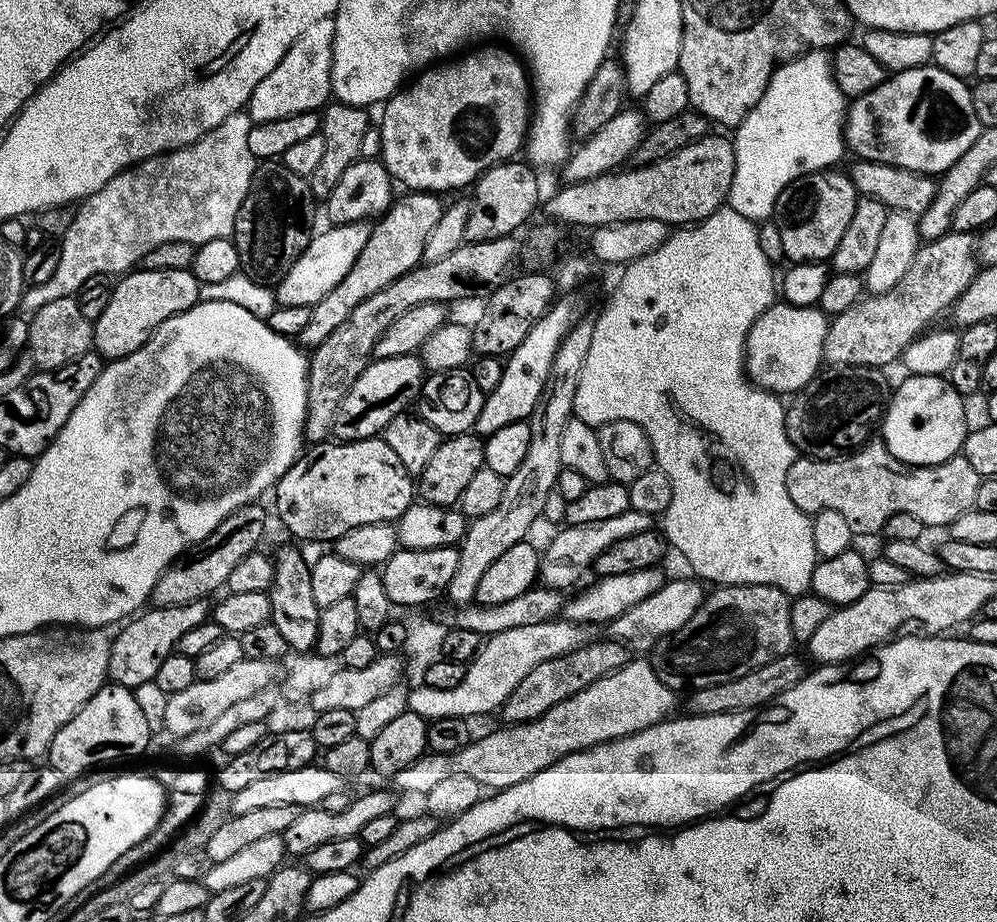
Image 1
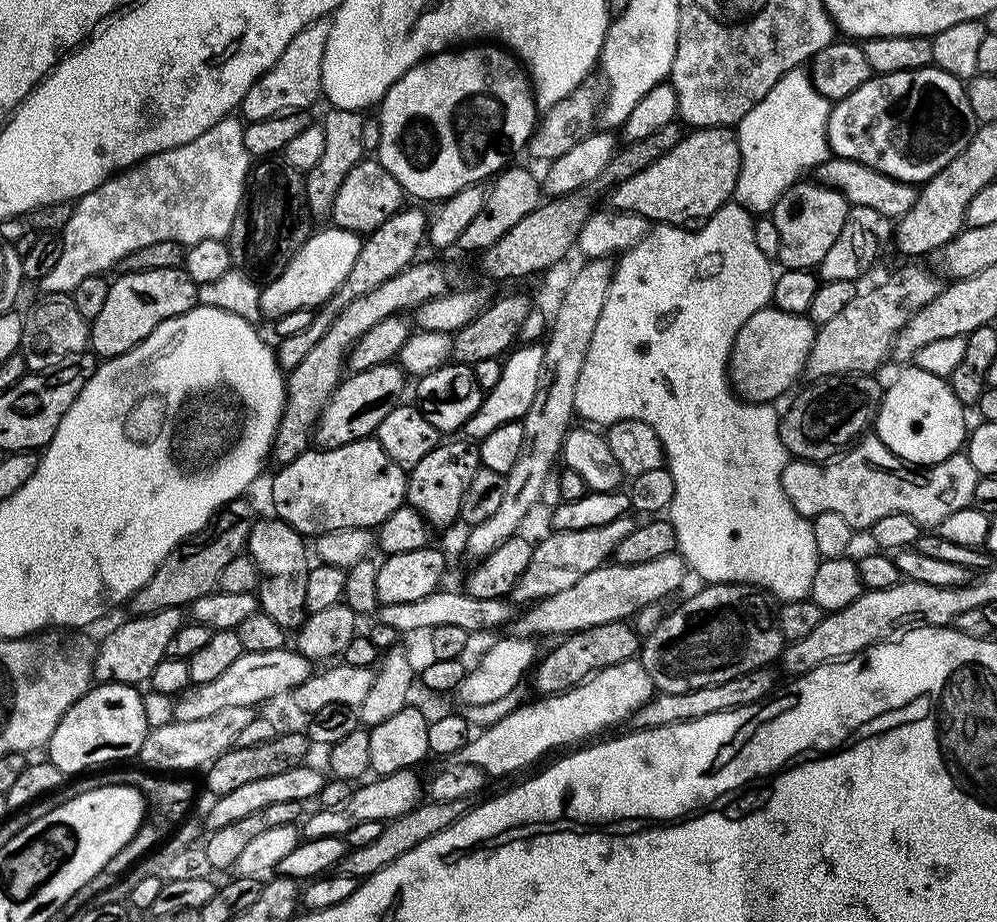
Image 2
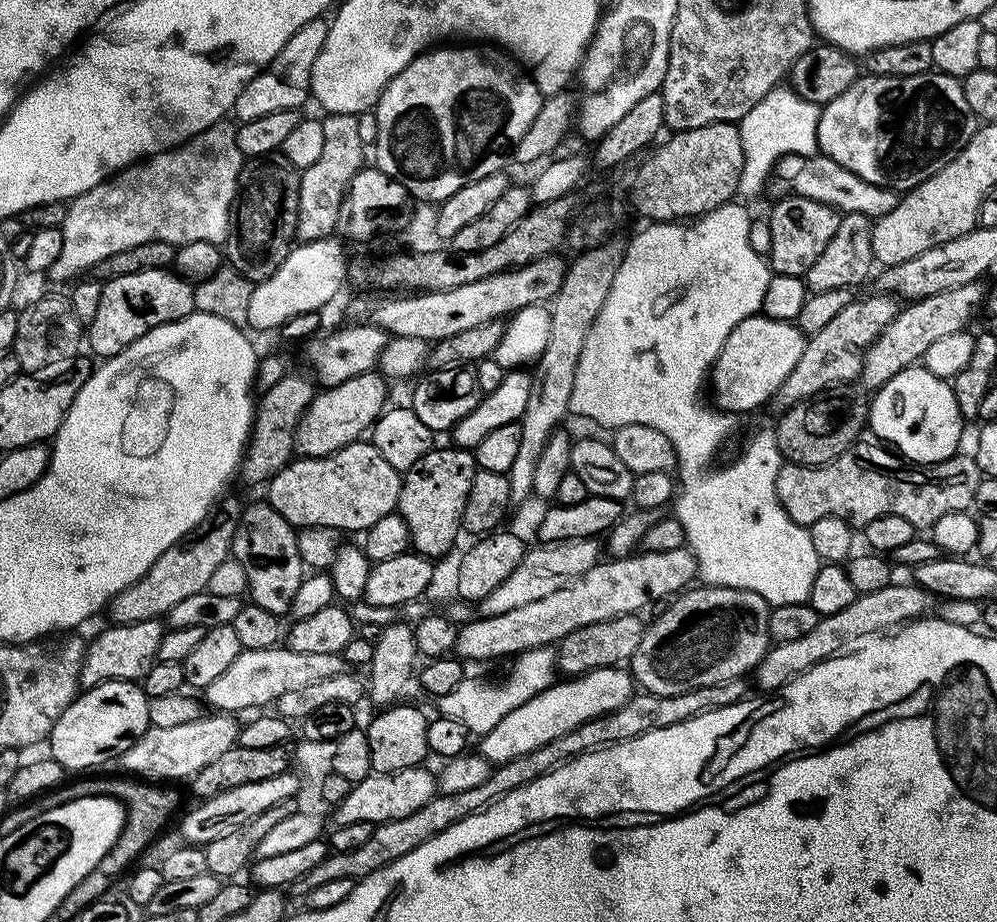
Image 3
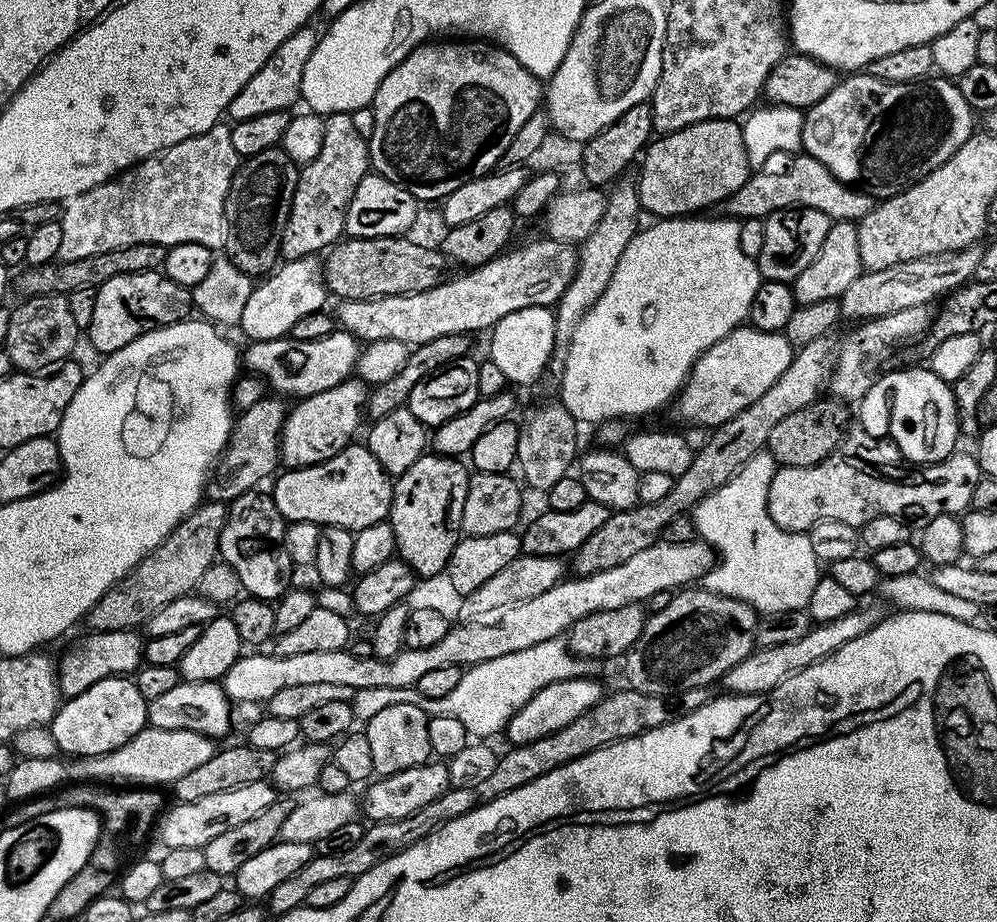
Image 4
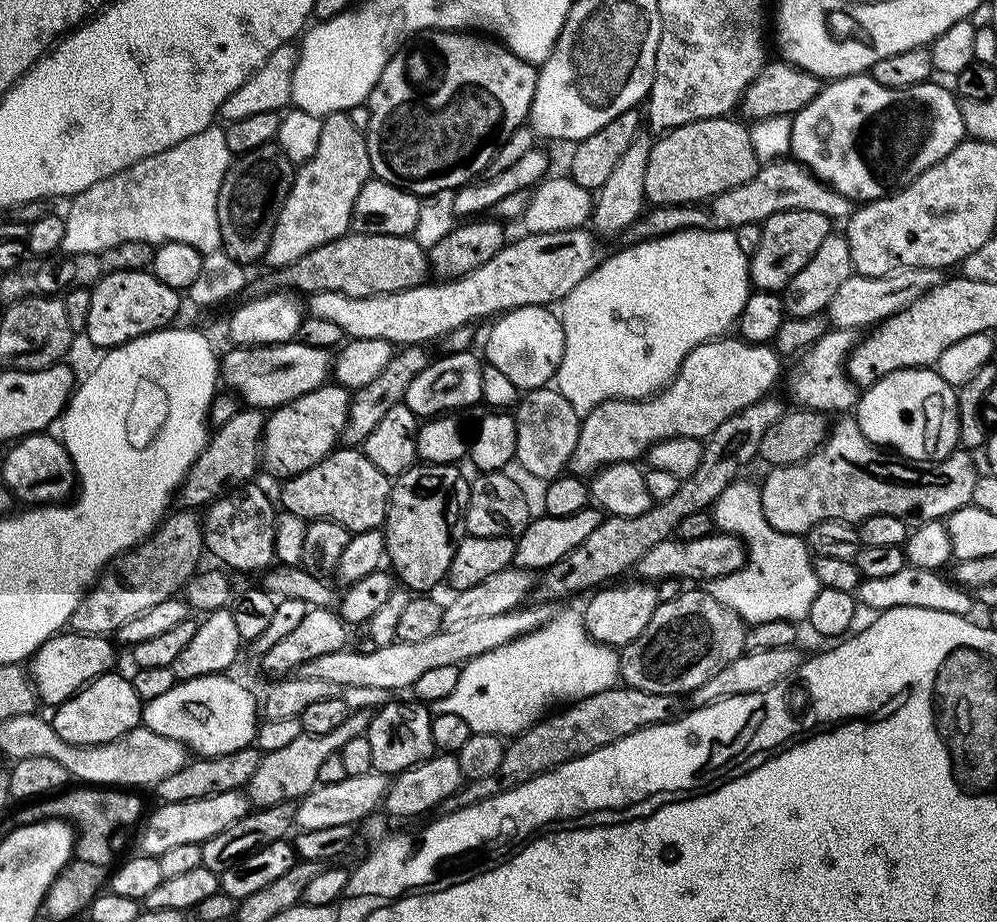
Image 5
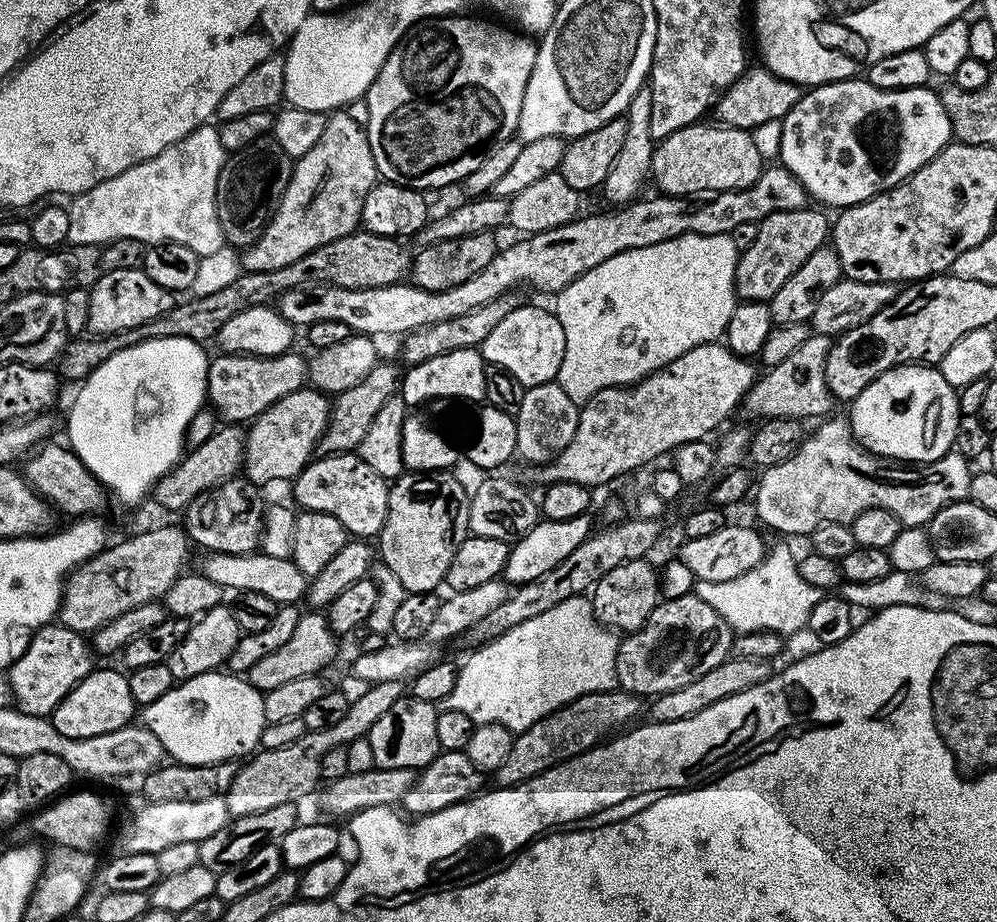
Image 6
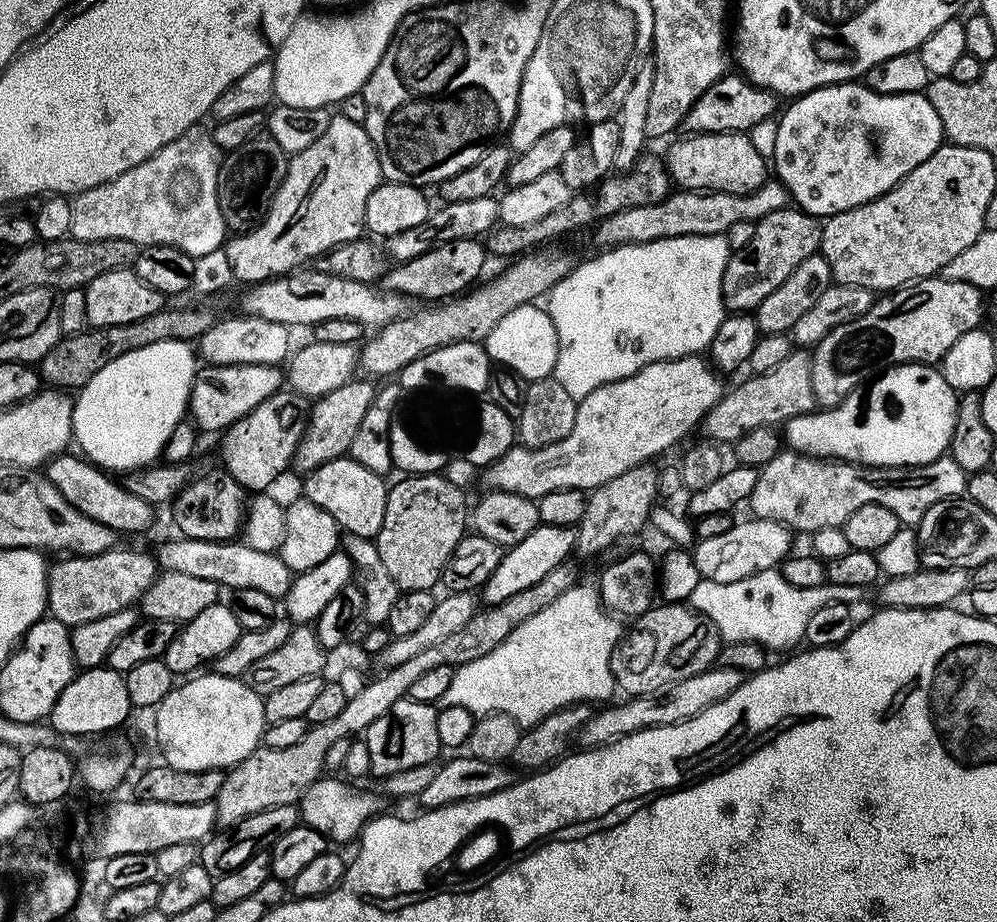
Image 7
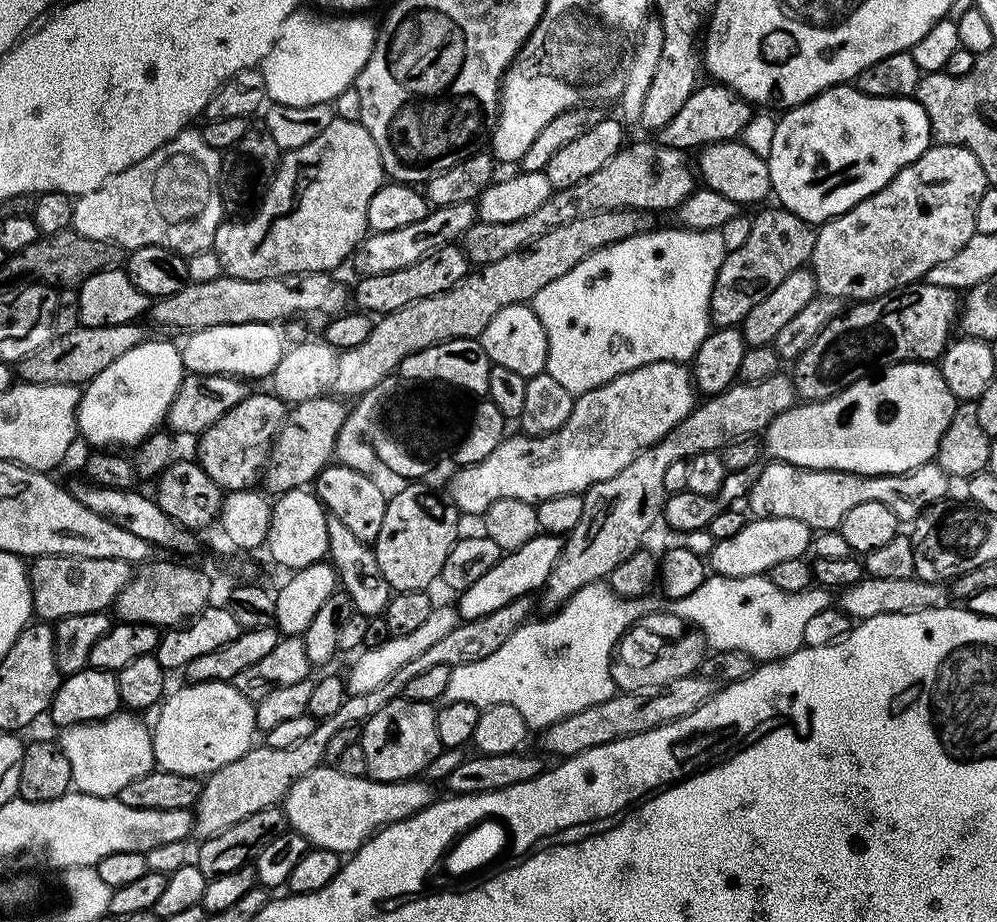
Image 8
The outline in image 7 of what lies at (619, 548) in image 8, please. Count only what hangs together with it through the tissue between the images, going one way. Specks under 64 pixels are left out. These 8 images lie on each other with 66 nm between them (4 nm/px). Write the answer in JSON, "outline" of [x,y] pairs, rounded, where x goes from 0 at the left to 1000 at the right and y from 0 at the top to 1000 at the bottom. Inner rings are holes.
{"outline":[[[795,380],[776,401],[759,403],[751,407],[751,412],[743,414],[739,421],[731,420],[724,433],[708,449],[704,461],[711,478],[719,483],[733,483],[744,471],[752,471],[752,466],[760,466],[760,462],[777,464],[785,462],[791,456],[807,451],[819,441],[816,432],[816,419],[812,419],[813,385],[806,380]],[[653,502],[641,503],[620,518],[612,518],[604,527],[593,530],[588,557],[578,573],[578,599],[586,603],[598,603],[614,594],[625,581],[638,577],[651,567],[651,560],[660,547],[662,513]]]}

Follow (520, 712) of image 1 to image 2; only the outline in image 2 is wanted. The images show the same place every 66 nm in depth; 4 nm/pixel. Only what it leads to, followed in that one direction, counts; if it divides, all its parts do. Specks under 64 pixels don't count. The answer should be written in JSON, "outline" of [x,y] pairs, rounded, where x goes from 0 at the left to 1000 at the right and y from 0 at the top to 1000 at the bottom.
{"outline":[[[617,672],[616,675],[608,675],[604,679],[592,679],[588,683],[580,683],[579,685],[571,685],[565,691],[550,708],[541,713],[540,719],[536,725],[536,733],[538,729],[538,746],[542,755],[555,755],[556,753],[564,753],[568,748],[572,748],[576,744],[580,744],[595,733],[597,729],[608,727],[612,722],[620,722],[620,718],[628,718],[629,716],[639,715],[642,700],[644,697],[643,687],[639,685],[633,676]]]}

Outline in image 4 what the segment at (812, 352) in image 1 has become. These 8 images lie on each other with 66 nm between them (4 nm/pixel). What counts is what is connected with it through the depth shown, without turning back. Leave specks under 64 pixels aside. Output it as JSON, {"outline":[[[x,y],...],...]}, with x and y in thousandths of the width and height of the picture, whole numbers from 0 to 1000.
{"outline":[[[753,354],[738,356],[728,367],[716,371],[696,393],[694,405],[678,427],[676,444],[690,460],[713,466],[736,449],[744,449],[752,436],[760,436],[792,397],[796,379],[785,360],[769,360]]]}

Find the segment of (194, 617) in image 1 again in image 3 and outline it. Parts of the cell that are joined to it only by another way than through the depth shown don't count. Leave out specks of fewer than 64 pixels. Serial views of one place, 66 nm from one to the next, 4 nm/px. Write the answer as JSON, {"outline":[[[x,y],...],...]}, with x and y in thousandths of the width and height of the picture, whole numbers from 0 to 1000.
{"outline":[[[159,671],[108,679],[105,685],[87,695],[84,721],[80,728],[80,746],[87,748],[111,738],[143,739],[150,722],[158,715],[158,701],[165,684],[165,678]]]}

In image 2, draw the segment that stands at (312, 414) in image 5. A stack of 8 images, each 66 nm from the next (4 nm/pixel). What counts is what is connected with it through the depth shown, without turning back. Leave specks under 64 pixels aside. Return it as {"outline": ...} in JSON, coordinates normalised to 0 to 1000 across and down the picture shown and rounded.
{"outline":[[[400,394],[380,395],[371,401],[353,403],[342,411],[341,418],[321,447],[315,465],[315,482],[318,487],[347,484],[356,477],[368,477],[376,470],[379,458],[402,437],[407,405]]]}

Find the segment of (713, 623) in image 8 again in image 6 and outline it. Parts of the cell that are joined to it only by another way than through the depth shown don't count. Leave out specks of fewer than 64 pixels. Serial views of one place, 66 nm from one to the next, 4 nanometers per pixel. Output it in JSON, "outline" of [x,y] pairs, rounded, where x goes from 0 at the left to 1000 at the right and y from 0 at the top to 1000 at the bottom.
{"outline":[[[782,590],[771,598],[766,607],[756,618],[732,631],[698,630],[696,644],[711,657],[716,657],[720,666],[733,679],[735,687],[779,685],[793,692],[797,685],[806,685],[810,679],[812,662],[816,662],[820,643],[816,636],[809,633],[802,621],[799,604],[788,591]]]}

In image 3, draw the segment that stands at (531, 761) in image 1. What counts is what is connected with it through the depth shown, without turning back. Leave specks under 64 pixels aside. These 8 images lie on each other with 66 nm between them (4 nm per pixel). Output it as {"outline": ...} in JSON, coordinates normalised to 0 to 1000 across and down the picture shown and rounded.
{"outline":[[[622,722],[601,725],[586,733],[563,736],[532,757],[532,761],[516,766],[516,770],[512,770],[512,774],[495,787],[495,792],[480,799],[479,815],[494,831],[524,822],[524,818],[532,818],[532,813],[540,813],[540,809],[548,809],[548,805],[556,805],[556,800],[572,796],[572,792],[584,787],[584,783],[592,783],[612,770],[620,770],[620,766],[624,766],[634,754],[636,739],[633,728]]]}

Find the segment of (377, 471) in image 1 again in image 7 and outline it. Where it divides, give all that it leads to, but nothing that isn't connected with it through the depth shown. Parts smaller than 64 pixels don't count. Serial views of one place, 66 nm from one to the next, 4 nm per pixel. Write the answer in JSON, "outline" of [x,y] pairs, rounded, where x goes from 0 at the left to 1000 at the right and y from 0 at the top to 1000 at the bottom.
{"outline":[[[352,493],[340,495],[337,499],[319,505],[304,517],[304,541],[323,549],[331,562],[335,562],[338,573],[350,581],[362,581],[372,587],[383,575],[383,562],[387,562],[387,540],[390,526],[386,517],[367,510],[367,505],[353,498]]]}

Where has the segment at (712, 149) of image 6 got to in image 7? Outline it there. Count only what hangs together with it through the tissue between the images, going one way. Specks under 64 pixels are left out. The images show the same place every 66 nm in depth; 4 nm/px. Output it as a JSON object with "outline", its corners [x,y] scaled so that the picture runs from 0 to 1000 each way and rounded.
{"outline":[[[690,145],[685,150],[687,152],[675,151],[674,162],[668,168],[670,190],[679,205],[752,210],[771,194],[771,175],[760,167],[750,145]]]}

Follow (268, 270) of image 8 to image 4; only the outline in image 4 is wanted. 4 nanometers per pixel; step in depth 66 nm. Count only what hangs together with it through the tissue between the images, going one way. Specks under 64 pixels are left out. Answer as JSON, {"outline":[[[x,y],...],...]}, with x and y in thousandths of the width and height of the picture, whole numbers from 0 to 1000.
{"outline":[[[328,123],[325,126],[323,163],[315,176],[301,182],[287,249],[281,264],[281,275],[286,283],[324,274],[346,255],[345,242],[351,215],[355,215],[359,197],[363,197],[370,187],[369,149],[359,145],[353,123]]]}

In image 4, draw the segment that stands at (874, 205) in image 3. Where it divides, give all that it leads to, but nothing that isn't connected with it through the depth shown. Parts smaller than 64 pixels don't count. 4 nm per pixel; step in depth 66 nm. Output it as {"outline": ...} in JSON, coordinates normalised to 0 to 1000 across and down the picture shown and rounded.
{"outline":[[[779,165],[761,184],[755,185],[749,197],[740,202],[736,210],[726,218],[725,229],[731,235],[741,240],[752,236],[765,236],[773,230],[785,226],[811,226],[824,228],[824,232],[831,234],[836,241],[840,239],[854,239],[862,241],[873,232],[877,225],[877,217],[866,204],[854,200],[846,200],[820,171],[811,169],[809,165]]]}

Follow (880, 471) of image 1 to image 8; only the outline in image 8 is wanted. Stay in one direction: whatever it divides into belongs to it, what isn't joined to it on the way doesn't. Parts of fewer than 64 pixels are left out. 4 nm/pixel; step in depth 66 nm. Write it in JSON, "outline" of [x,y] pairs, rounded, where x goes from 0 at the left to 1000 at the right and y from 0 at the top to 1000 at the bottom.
{"outline":[[[781,501],[767,502],[764,514],[756,523],[748,539],[748,547],[754,550],[753,559],[758,562],[800,562],[800,566],[808,566],[808,570],[818,577],[832,577],[842,574],[845,562],[865,544],[885,544],[885,549],[893,549],[897,557],[905,566],[915,566],[923,556],[935,547],[942,547],[951,534],[953,517],[945,510],[945,505],[932,501],[905,514],[892,516],[866,516],[860,512],[836,512],[829,508],[801,508],[795,503]]]}

